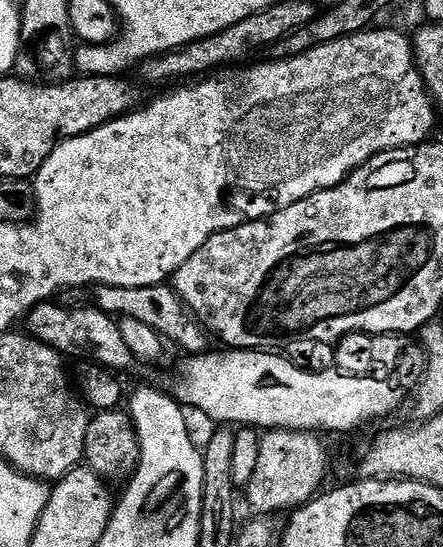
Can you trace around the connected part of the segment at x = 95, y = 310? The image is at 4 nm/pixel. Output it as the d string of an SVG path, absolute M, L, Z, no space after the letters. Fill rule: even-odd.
M59 302L38 304L32 312L27 313L25 324L31 327L28 328L30 335L36 340L45 342L50 348L55 348L68 357L95 355L102 367L112 370L127 368L133 363L131 350L125 344L125 338L121 338L119 320L96 306L69 309Z

